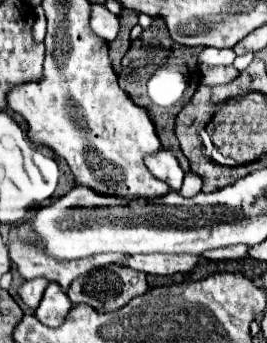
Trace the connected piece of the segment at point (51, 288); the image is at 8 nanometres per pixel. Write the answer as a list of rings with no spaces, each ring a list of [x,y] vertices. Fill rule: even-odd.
[[[50,283],[34,315],[48,327],[60,327],[70,311],[70,307],[72,307],[72,303],[70,303],[68,295],[56,283]]]

